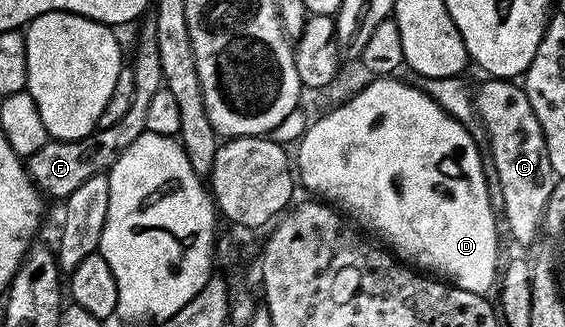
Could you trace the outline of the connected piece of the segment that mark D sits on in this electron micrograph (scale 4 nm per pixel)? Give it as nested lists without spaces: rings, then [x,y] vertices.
[[[374,77],[369,80],[367,87],[362,87],[347,103],[331,109],[327,115],[322,115],[302,135],[298,143],[298,159],[296,155],[296,179],[311,191],[311,196],[341,209],[363,232],[371,231],[373,238],[379,244],[385,245],[401,262],[417,269],[422,273],[429,273],[439,280],[445,281],[453,286],[464,289],[468,293],[486,295],[489,287],[495,286],[499,275],[496,271],[497,259],[497,237],[496,217],[489,201],[488,185],[485,181],[485,171],[482,168],[482,158],[476,149],[476,141],[421,86],[413,87],[410,83],[401,83],[398,77]]]

